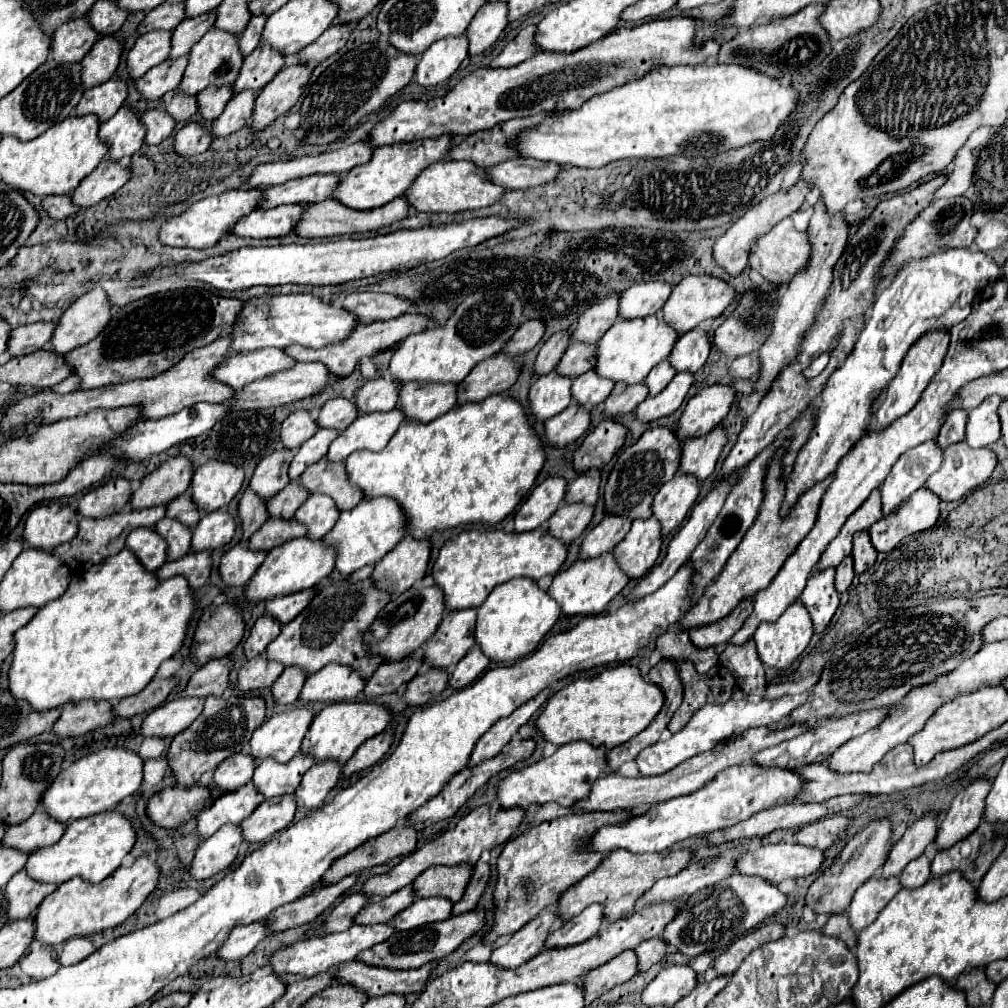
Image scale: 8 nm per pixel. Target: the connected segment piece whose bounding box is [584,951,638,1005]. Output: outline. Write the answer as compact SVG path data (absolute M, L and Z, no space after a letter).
M626 951L616 955L612 961L592 969L584 977L584 989L586 989L586 1005L590 1005L596 997L610 991L612 987L630 981L634 975L638 975L638 957L636 951Z

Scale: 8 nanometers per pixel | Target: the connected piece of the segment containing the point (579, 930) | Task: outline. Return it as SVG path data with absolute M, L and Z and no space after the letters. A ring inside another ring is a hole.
M594 903L586 907L582 913L578 913L576 917L572 917L570 921L566 921L560 929L556 929L556 933L552 933L546 939L546 949L582 943L594 937L602 929L602 923L604 923L604 905Z

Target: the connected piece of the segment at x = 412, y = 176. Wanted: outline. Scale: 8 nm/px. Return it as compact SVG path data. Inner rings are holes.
M444 135L444 137L436 137L436 139L410 141L410 143L374 149L370 163L358 165L358 167L350 169L348 175L342 177L338 189L334 191L334 197L352 209L380 207L380 205L392 201L394 197L404 195L404 189L408 189L408 185L412 185L412 181L416 181L416 175L420 175L424 167L428 167L436 161L442 161L444 153L448 153L448 145L452 145L452 141L454 141L452 135Z

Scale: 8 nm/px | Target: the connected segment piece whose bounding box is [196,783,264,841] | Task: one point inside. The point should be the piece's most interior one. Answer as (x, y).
(232, 808)

